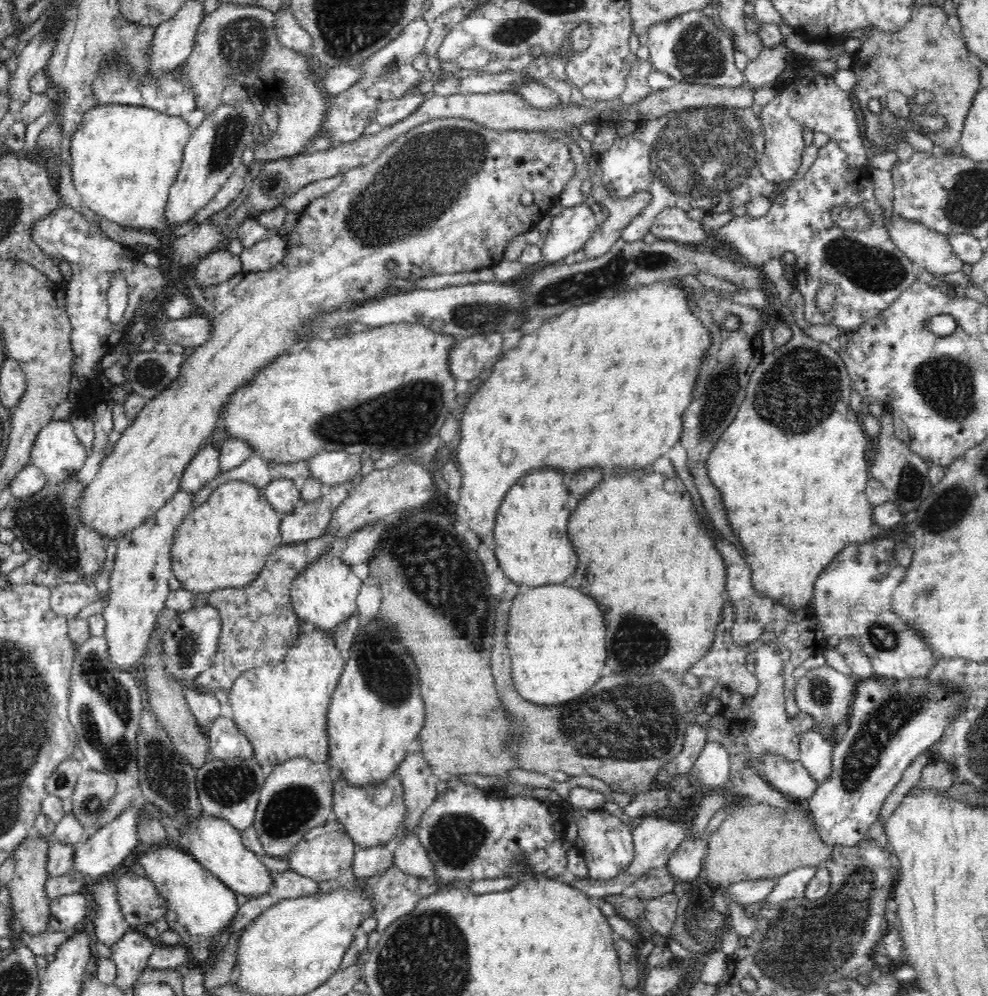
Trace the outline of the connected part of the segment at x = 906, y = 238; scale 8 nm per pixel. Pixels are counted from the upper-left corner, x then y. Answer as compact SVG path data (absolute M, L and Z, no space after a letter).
M894 214L890 219L886 218L885 222L896 246L904 251L916 266L924 267L932 276L944 278L962 270L964 262L958 258L944 234L922 225L906 223Z

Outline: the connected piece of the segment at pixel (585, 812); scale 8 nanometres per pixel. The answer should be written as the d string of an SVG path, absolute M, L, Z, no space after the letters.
M575 808L574 822L578 828L578 838L575 847L585 858L589 870L589 877L596 880L610 880L616 878L635 857L634 834L630 825L620 816L610 814L608 810L600 808Z

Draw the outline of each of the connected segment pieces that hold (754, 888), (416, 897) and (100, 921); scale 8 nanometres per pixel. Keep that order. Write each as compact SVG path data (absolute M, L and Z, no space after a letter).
M779 877L750 879L730 884L722 890L725 901L738 901L740 904L754 904L764 901L778 886Z
M393 864L380 875L380 880L368 893L374 895L374 903L376 903L375 930L380 934L384 933L392 922L414 913L420 900L432 897L432 894L444 888L446 885L438 887L434 881L404 873Z
M115 874L93 879L90 888L97 910L93 920L97 940L106 948L114 948L132 930L118 906Z

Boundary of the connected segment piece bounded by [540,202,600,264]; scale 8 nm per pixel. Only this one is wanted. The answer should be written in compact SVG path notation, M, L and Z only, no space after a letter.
M589 202L563 208L558 216L552 218L550 228L548 228L548 234L544 236L544 240L540 243L545 262L552 264L558 263L565 256L574 254L578 252L578 250L583 250L586 241L592 238L592 234L594 234L599 227L599 222L597 222L597 218L595 218L595 215L591 212Z

